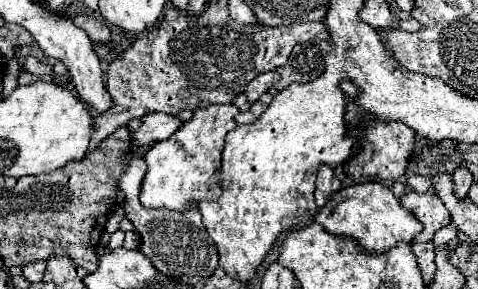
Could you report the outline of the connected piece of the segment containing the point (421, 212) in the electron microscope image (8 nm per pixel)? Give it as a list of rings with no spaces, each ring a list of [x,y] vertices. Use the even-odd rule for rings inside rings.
[[[405,192],[399,200],[401,200],[401,206],[405,206],[405,210],[409,210],[423,224],[421,234],[417,234],[413,238],[413,242],[433,240],[433,234],[451,222],[449,210],[445,208],[441,198],[437,198],[437,196],[419,194],[419,192]]]

